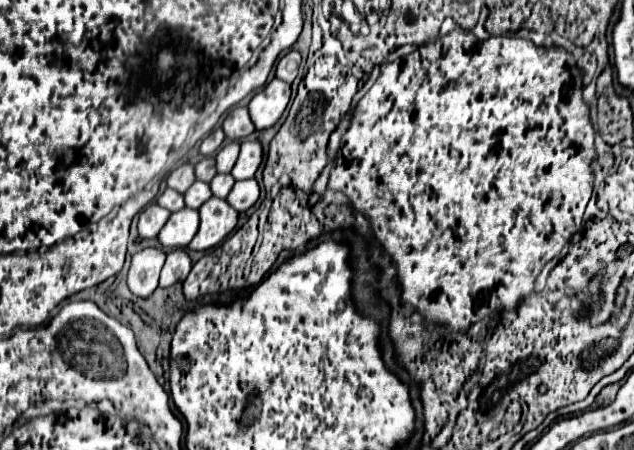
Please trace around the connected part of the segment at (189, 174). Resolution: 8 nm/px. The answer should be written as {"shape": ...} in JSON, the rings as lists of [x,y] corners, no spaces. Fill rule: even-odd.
{"shape":[[[183,164],[179,168],[175,168],[169,176],[167,176],[167,186],[177,190],[179,194],[185,194],[185,190],[195,182],[195,174],[193,174],[193,166],[191,164]]]}

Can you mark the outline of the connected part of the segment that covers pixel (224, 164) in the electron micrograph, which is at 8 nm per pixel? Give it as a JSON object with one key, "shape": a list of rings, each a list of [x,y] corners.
{"shape":[[[227,142],[219,152],[217,152],[217,172],[219,174],[229,174],[231,168],[235,166],[239,156],[239,142]]]}

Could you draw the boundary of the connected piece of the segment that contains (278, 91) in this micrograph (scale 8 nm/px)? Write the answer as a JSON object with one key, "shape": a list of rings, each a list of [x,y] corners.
{"shape":[[[273,78],[265,88],[261,88],[249,102],[249,116],[257,130],[265,130],[273,126],[283,110],[289,104],[291,86],[279,78]]]}

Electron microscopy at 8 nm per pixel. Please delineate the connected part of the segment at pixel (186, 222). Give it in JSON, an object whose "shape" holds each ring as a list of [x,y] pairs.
{"shape":[[[183,208],[171,214],[167,224],[161,228],[157,240],[165,250],[187,248],[197,228],[199,228],[199,212],[191,208]]]}

